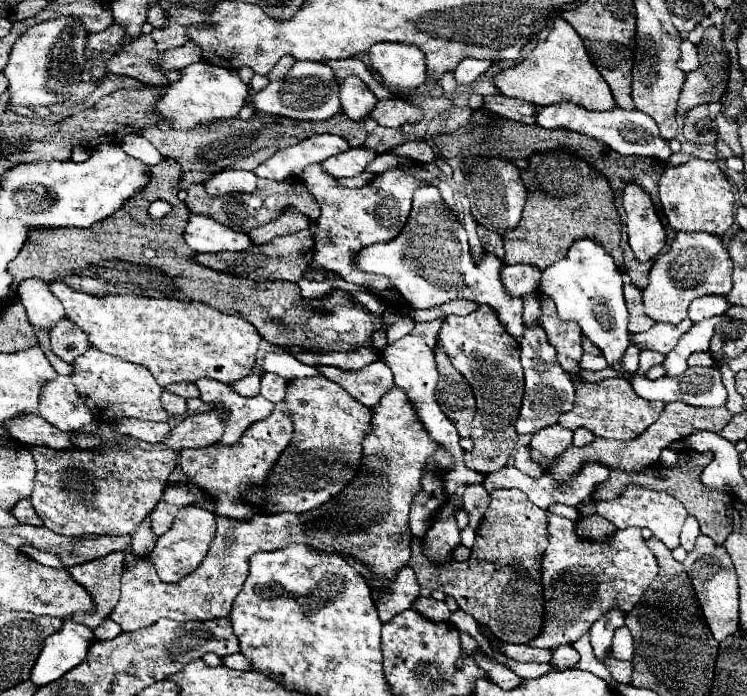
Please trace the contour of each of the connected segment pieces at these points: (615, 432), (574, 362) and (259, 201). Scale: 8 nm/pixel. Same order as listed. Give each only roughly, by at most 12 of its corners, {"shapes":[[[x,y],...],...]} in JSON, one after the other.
{"shapes":[[[628,380],[576,382],[564,428],[632,440],[664,410]],[[546,296],[542,328],[558,362],[576,374],[584,353],[582,332],[562,322]],[[264,178],[252,194],[208,196],[188,188],[190,214],[232,230],[252,228],[296,208],[312,222],[320,206],[300,178]]]}

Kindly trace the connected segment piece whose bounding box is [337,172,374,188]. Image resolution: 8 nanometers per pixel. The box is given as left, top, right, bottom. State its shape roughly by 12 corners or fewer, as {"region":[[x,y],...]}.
{"region":[[369,172],[352,178],[338,179],[348,188],[361,188],[374,178]]}

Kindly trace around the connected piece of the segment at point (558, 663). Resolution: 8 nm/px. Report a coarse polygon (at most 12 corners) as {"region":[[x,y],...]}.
{"region":[[574,646],[552,650],[556,670],[574,668],[578,652]]}

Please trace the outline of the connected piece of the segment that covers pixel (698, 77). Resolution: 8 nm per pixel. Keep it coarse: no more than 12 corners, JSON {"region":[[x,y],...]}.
{"region":[[704,30],[698,70],[686,74],[678,112],[718,102],[728,86],[720,30]]}

